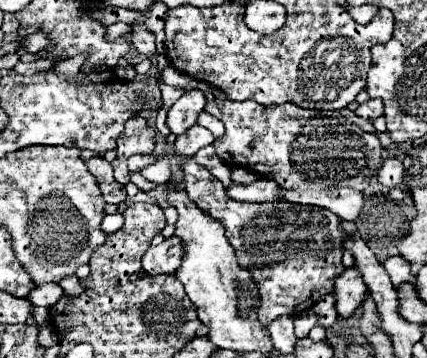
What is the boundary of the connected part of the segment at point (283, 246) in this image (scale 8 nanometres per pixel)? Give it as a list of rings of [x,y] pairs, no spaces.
[[[181,157],[181,171],[189,199],[223,223],[225,235],[237,251],[239,265],[253,273],[261,295],[259,321],[263,325],[281,315],[297,315],[313,307],[323,295],[333,293],[333,281],[343,271],[341,249],[347,239],[341,225],[343,219],[315,205],[233,201],[219,179],[207,167],[195,163],[195,157]]]

